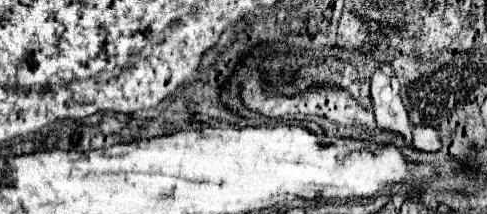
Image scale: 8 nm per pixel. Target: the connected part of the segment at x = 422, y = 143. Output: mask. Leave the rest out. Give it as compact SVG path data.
M414 126L412 136L414 136L414 148L420 152L438 152L442 148L438 130L432 126Z

